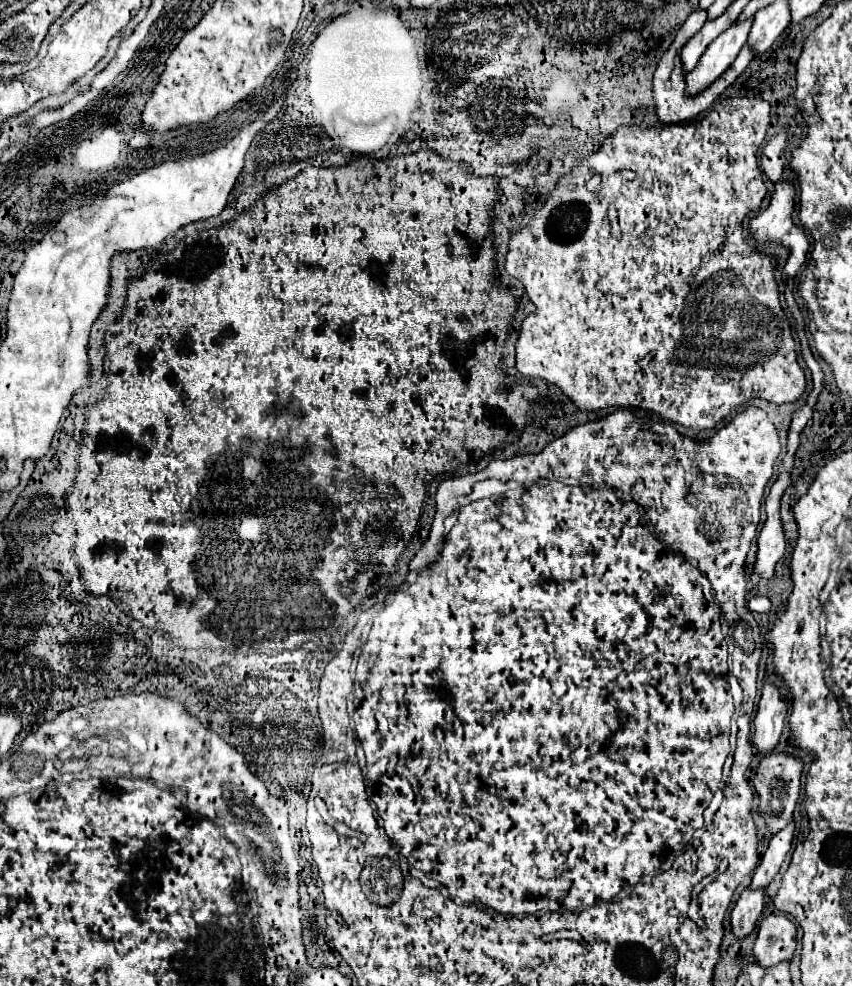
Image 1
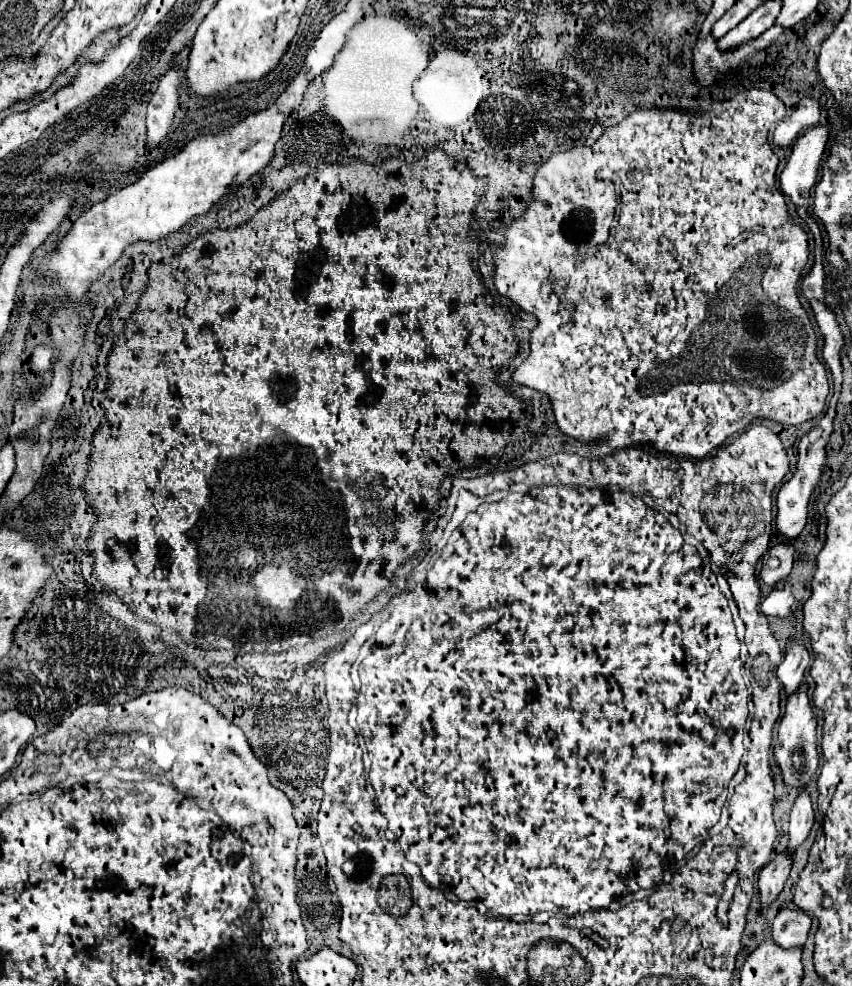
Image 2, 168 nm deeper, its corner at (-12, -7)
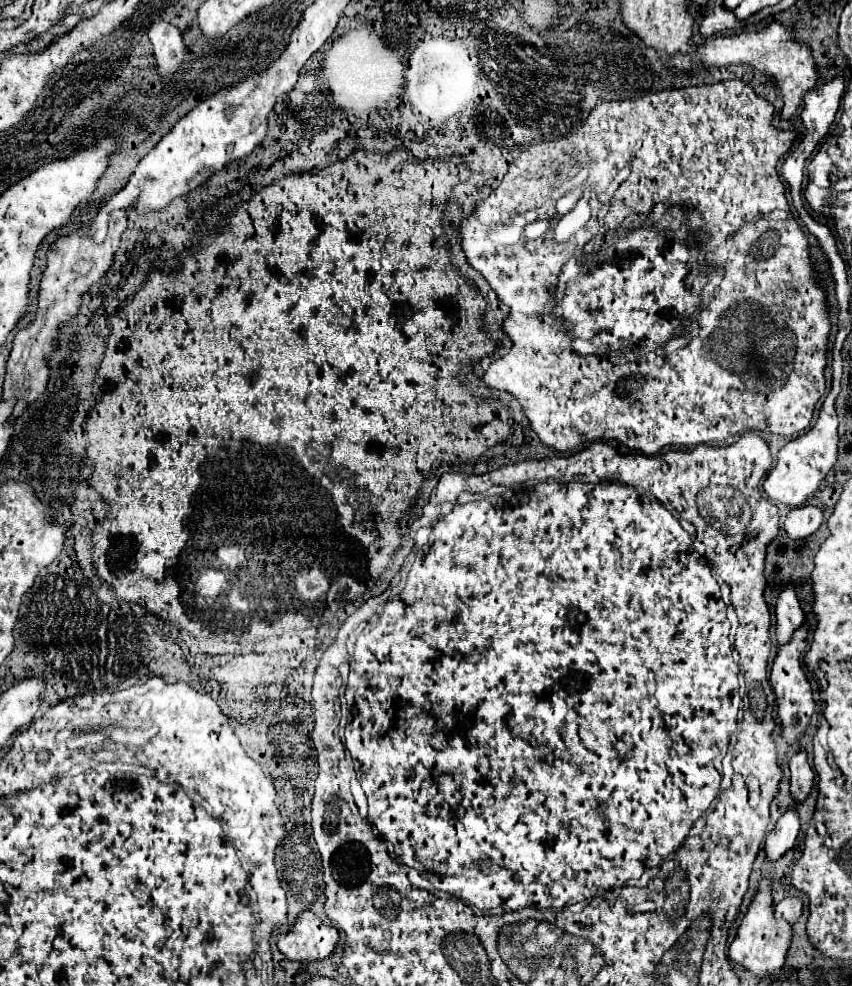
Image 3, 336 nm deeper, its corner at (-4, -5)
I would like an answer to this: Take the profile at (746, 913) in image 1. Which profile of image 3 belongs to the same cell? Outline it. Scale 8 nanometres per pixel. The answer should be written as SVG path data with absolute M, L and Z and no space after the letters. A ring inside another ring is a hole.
M797 810L783 812L783 816L777 820L775 828L767 834L767 840L765 840L767 860L775 862L789 848L793 848L795 842L797 842L797 834L799 834L799 814L797 814Z

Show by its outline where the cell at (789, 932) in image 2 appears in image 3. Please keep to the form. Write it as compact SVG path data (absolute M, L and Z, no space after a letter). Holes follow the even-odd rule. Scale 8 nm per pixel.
M787 896L775 906L775 916L793 924L801 916L801 910L803 910L803 900L797 896Z

